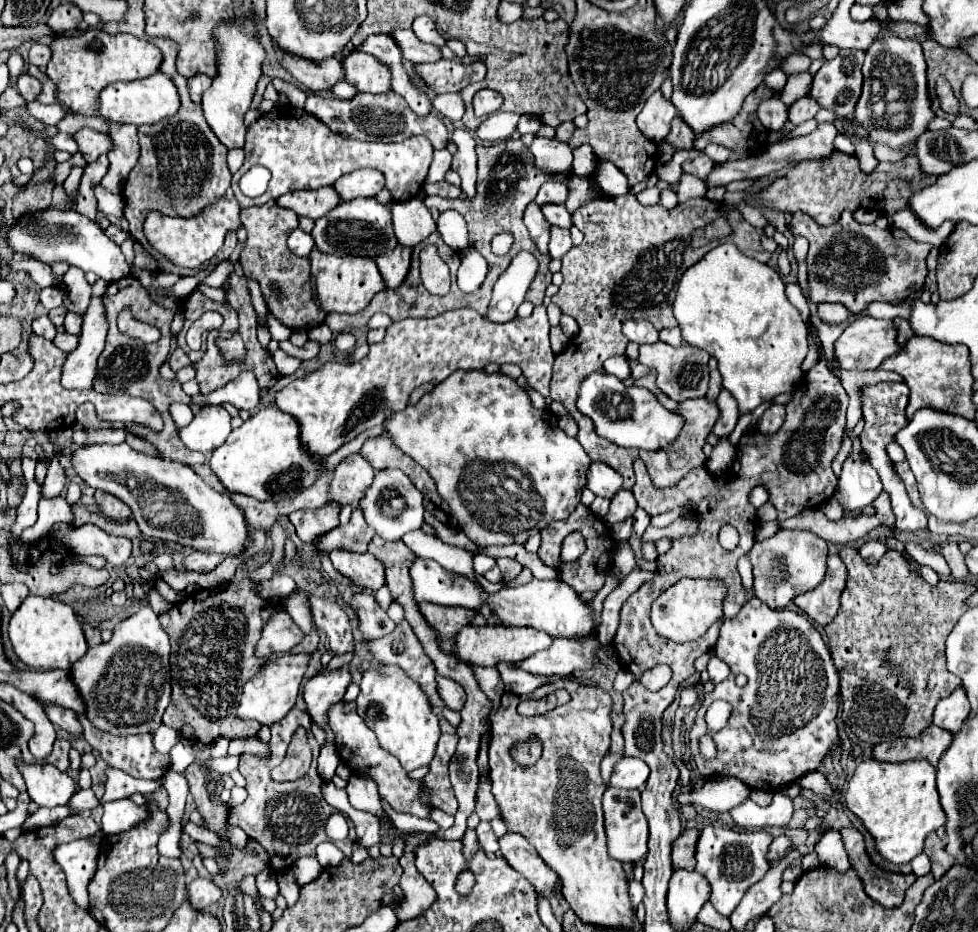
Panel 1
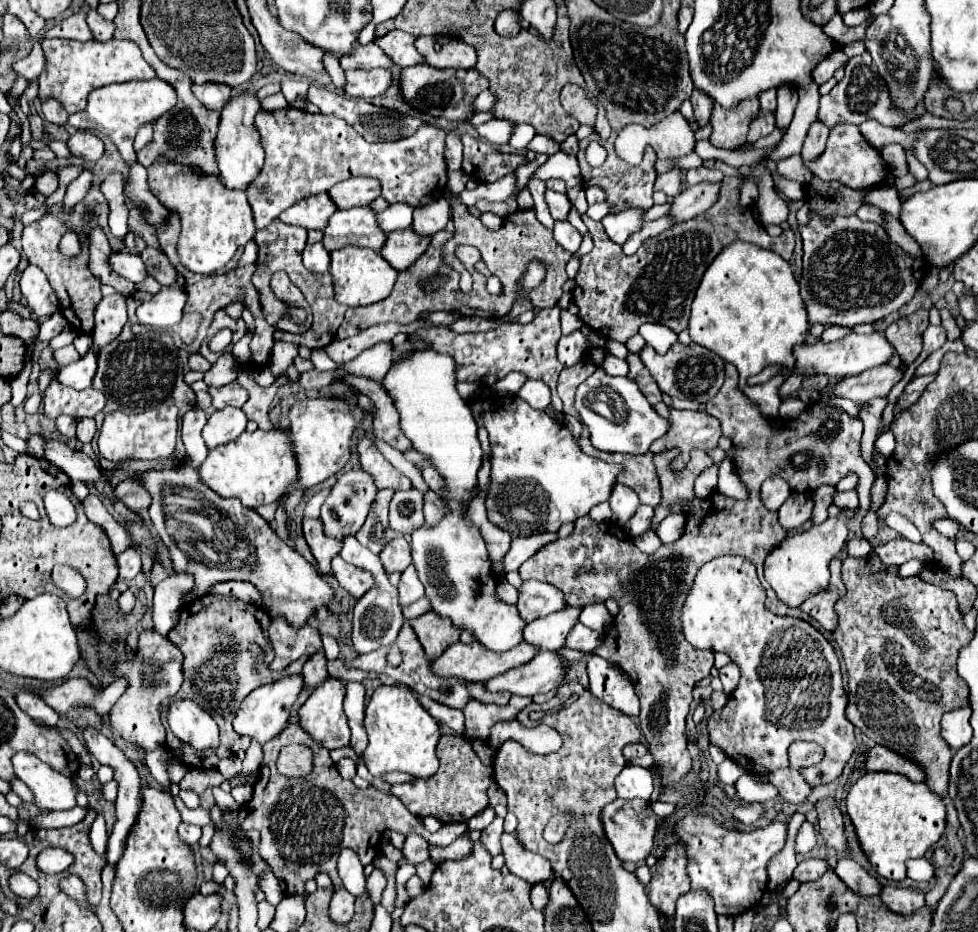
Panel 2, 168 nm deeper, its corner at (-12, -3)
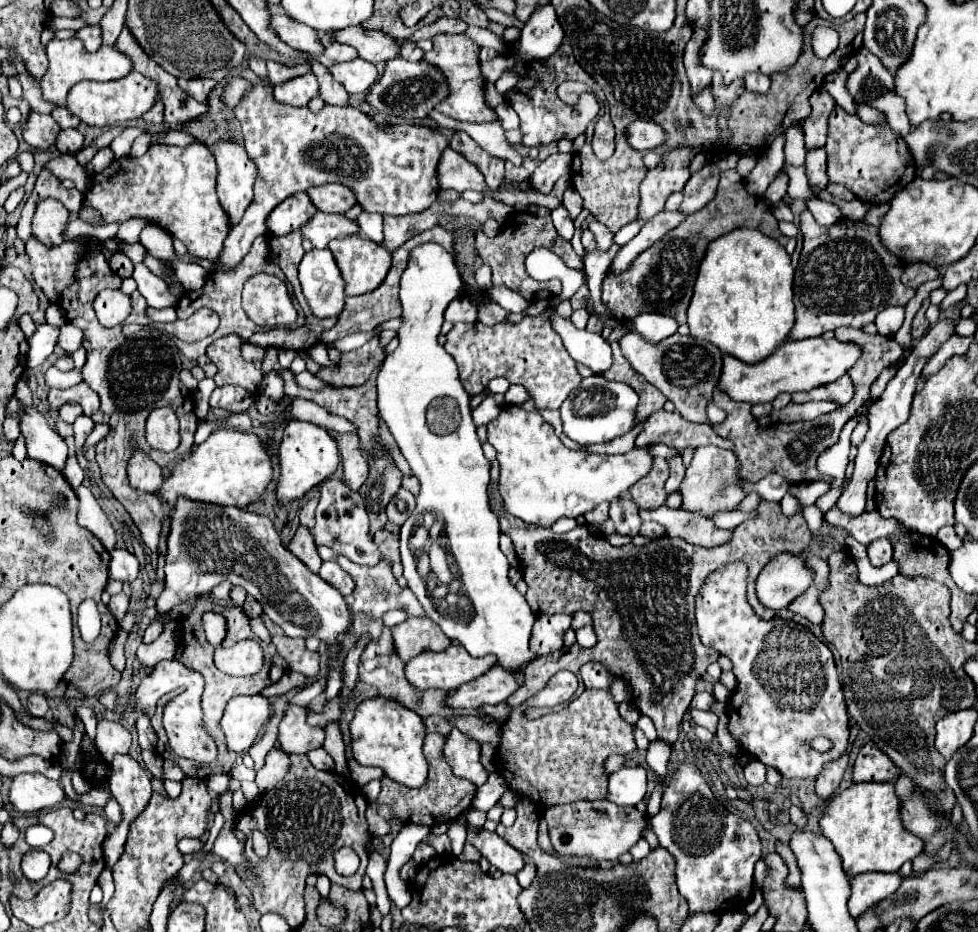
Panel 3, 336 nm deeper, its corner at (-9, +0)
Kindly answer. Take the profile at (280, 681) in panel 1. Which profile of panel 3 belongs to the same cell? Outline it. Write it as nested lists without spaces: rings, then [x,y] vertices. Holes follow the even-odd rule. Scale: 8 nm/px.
[[[260,695],[234,697],[224,711],[220,727],[226,735],[226,747],[232,753],[244,753],[258,739],[262,727],[272,715],[270,699]]]

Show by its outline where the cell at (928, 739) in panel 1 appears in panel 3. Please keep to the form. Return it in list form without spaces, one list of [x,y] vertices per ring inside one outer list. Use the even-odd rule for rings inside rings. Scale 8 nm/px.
[[[866,743],[854,763],[852,783],[870,783],[870,781],[894,781],[898,777],[896,765],[874,745]]]

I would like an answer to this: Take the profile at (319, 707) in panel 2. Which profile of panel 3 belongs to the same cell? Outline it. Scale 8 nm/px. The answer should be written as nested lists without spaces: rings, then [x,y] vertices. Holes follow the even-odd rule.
[[[288,705],[288,711],[278,727],[278,749],[284,753],[308,753],[310,749],[322,747],[324,741],[324,729],[310,727],[306,723],[308,709]]]

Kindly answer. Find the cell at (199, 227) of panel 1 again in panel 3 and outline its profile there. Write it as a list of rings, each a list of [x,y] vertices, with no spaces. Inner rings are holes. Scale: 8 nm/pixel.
[[[154,143],[142,157],[114,159],[102,173],[90,177],[84,205],[100,213],[102,225],[140,217],[160,225],[180,239],[192,257],[216,261],[230,231],[228,215],[216,195],[216,161],[204,145],[174,147]]]

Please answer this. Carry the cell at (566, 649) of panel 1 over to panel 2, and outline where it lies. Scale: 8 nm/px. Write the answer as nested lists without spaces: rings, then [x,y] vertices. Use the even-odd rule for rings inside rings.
[[[539,652],[531,662],[511,668],[485,682],[491,692],[511,692],[519,696],[545,694],[563,684],[569,664],[557,652]]]

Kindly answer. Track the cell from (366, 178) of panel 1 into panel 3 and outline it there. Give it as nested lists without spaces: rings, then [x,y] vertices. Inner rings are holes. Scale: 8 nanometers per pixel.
[[[340,183],[310,187],[306,193],[312,199],[312,205],[324,213],[346,213],[356,205],[354,193]]]

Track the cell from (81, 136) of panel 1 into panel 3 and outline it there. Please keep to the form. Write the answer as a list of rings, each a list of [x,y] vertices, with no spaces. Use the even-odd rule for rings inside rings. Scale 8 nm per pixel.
[[[66,129],[58,133],[54,145],[60,153],[78,153],[84,147],[84,135],[78,129]]]

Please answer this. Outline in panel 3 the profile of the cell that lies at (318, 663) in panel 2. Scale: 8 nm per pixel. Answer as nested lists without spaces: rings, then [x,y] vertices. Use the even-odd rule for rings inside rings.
[[[286,671],[280,681],[264,687],[264,689],[260,691],[260,695],[264,695],[264,697],[282,697],[282,695],[288,695],[288,693],[292,693],[294,689],[302,687],[304,683],[306,683],[306,677],[304,677],[304,675],[294,673],[294,671]]]

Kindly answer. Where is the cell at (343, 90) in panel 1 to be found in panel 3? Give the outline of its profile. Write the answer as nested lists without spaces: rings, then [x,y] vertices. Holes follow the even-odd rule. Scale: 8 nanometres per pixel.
[[[278,11],[272,13],[272,31],[276,31],[276,35],[296,51],[306,51],[312,55],[322,49],[316,31],[312,31],[302,23],[296,23],[286,13],[278,13]]]

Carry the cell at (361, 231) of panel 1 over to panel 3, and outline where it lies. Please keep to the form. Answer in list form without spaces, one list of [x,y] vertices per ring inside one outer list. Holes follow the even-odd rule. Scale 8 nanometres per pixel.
[[[316,213],[304,227],[300,227],[300,233],[304,239],[308,239],[316,249],[324,249],[328,241],[346,237],[358,231],[358,225],[344,215],[334,215],[334,213]]]

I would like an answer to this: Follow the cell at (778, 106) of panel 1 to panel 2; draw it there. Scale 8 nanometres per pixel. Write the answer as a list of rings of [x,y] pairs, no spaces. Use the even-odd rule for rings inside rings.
[[[775,88],[759,94],[759,102],[761,102],[761,110],[767,110],[767,112],[773,112],[777,108],[775,104]]]

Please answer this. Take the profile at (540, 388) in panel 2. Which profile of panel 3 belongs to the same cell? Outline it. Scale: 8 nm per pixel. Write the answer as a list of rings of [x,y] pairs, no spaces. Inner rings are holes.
[[[510,385],[510,389],[504,393],[506,405],[518,405],[528,399],[528,391],[522,385]]]

